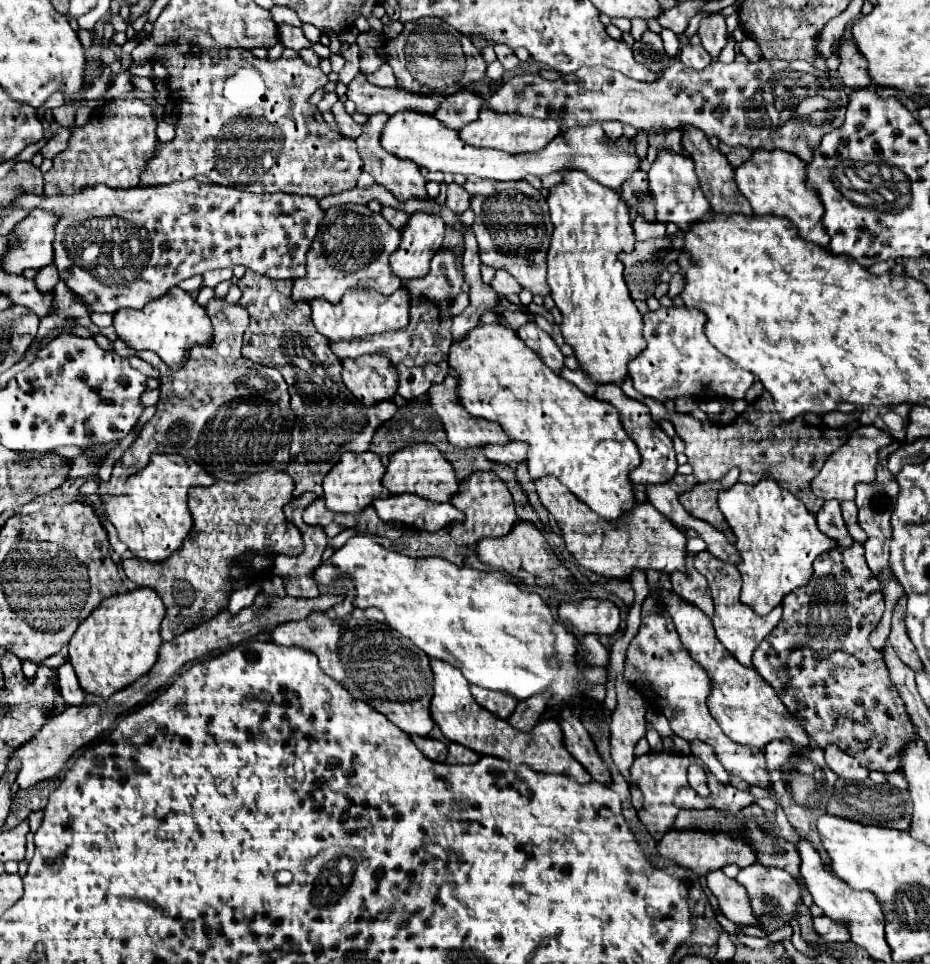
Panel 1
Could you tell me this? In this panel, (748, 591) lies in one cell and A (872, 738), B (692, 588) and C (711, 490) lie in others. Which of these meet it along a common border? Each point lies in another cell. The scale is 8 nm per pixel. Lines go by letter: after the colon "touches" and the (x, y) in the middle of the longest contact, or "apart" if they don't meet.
A: touches (811, 575)
B: apart
C: touches (723, 513)

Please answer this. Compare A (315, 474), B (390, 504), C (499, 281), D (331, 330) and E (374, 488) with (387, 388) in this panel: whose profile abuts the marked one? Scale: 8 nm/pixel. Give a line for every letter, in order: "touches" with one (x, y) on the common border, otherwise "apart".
A: touches (353, 394)
B: apart
C: apart
D: apart
E: apart

